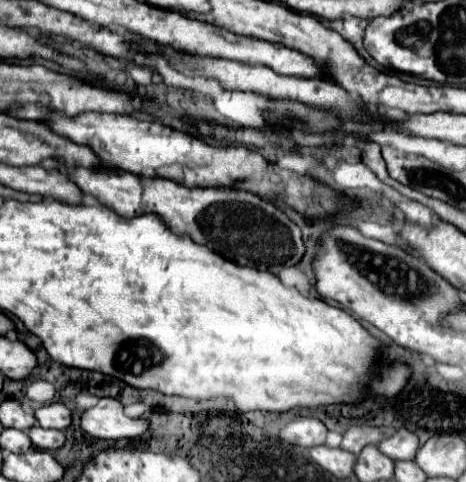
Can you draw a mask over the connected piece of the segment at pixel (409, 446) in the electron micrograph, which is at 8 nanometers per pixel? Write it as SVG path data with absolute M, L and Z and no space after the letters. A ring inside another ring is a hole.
M398 429L392 437L386 437L384 441L380 441L378 449L394 461L398 461L398 459L412 461L418 451L418 437L412 431Z

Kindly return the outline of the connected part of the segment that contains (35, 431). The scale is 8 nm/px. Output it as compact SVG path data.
M30 427L28 437L36 449L58 449L64 445L64 433L58 429L42 429L42 427Z

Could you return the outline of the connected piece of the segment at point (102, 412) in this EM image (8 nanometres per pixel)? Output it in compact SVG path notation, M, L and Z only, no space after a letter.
M102 397L94 407L80 415L80 427L98 439L132 439L140 437L148 429L146 419L130 419L124 413L124 405L116 399Z

